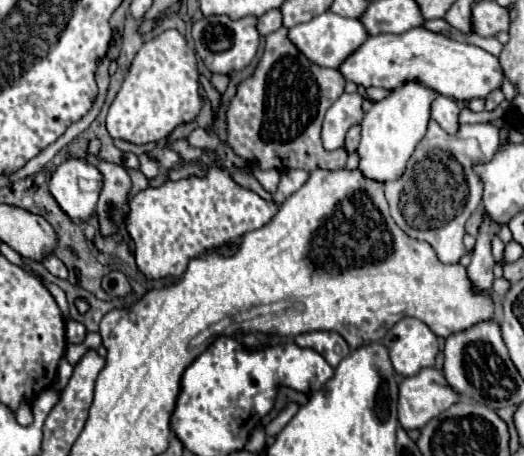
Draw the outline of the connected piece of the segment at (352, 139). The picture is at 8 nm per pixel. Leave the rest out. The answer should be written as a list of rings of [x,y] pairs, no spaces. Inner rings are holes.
[[[353,126],[353,128],[347,132],[347,140],[345,140],[345,150],[347,150],[347,154],[353,154],[353,152],[357,150],[357,146],[359,146],[359,132],[361,132],[359,126]]]

